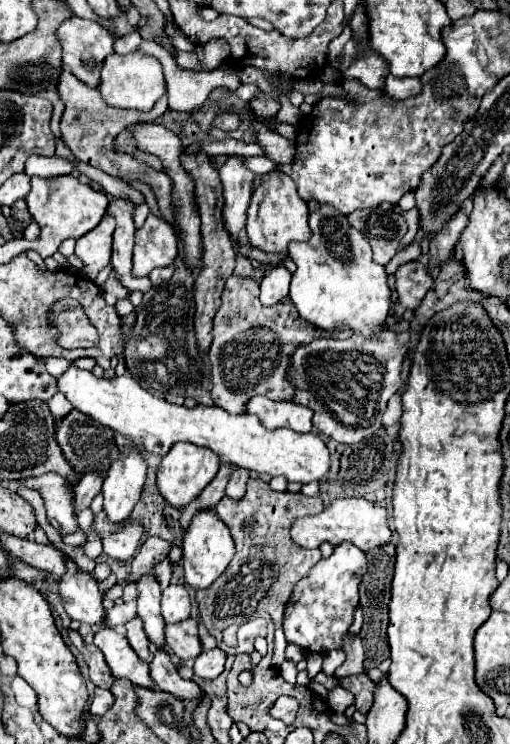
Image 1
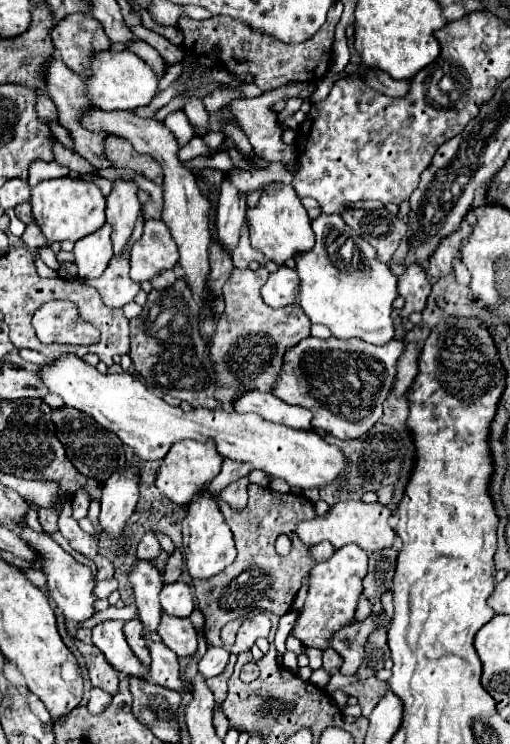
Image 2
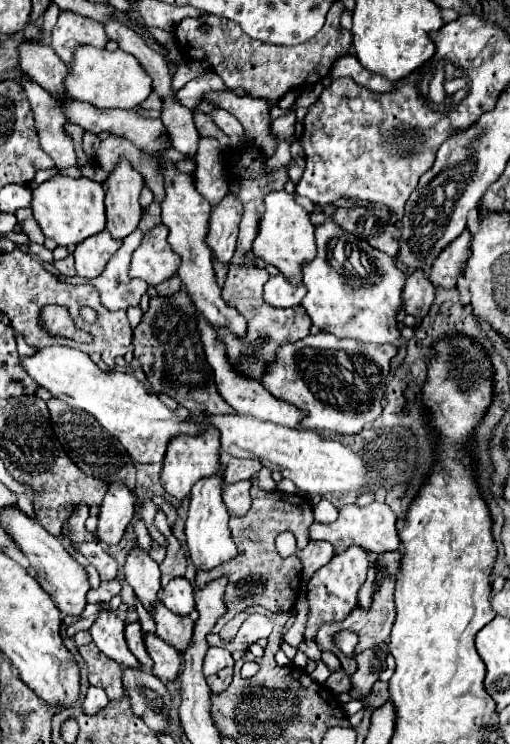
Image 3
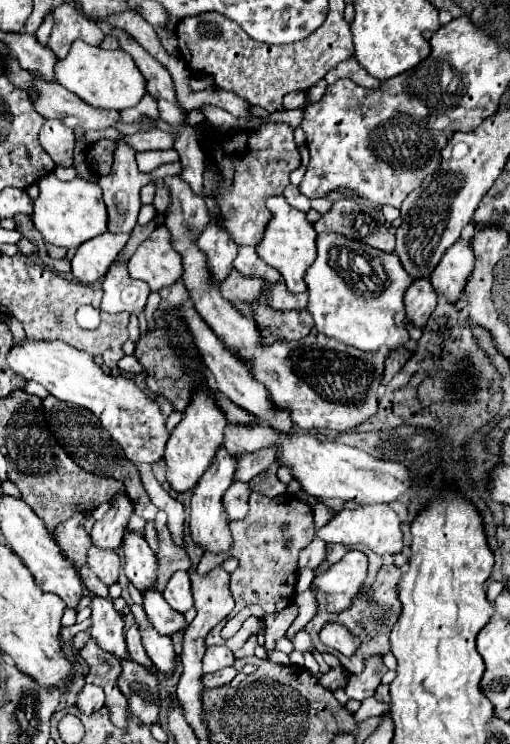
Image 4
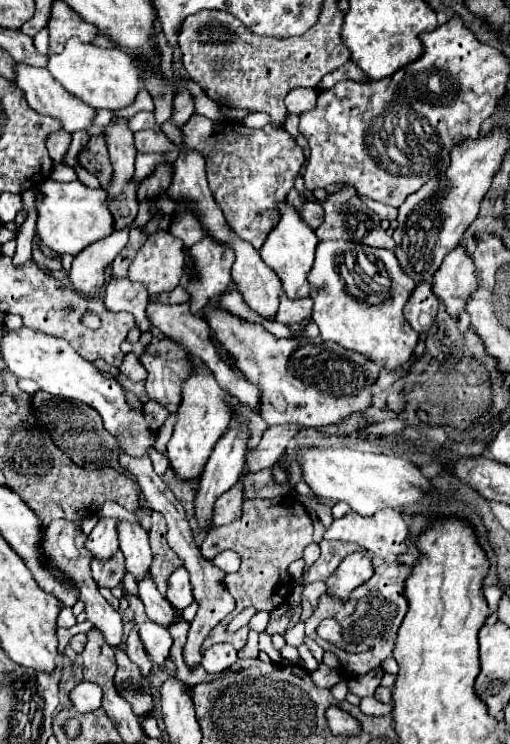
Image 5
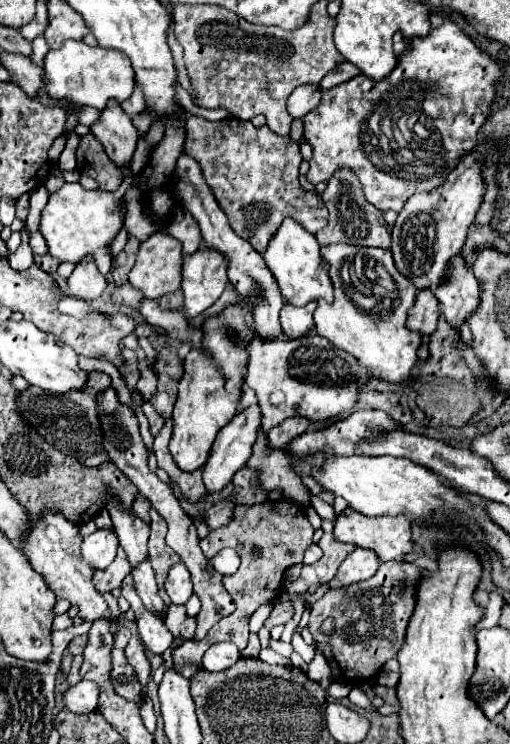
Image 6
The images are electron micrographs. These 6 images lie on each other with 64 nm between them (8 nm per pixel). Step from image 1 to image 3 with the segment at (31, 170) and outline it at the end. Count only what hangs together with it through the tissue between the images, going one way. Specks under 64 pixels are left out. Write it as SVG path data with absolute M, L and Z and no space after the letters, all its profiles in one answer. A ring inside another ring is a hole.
M50 168L50 170L38 170L38 172L34 174L32 182L30 182L30 188L40 186L42 182L46 182L48 178L52 178L52 176L56 176L56 174L60 174L60 170L58 170L58 168Z

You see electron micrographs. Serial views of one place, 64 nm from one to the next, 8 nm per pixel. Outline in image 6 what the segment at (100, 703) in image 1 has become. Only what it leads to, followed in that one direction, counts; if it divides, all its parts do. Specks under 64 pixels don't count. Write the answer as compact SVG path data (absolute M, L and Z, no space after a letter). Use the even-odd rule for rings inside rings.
M82 680L82 682L78 682L66 690L64 702L66 702L66 708L70 712L86 714L98 706L98 694L100 694L100 690L94 682Z

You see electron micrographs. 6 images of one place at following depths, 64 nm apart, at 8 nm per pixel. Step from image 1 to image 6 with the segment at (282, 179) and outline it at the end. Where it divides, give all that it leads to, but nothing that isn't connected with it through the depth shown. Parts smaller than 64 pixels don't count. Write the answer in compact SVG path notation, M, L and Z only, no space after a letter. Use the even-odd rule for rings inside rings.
M286 218L278 232L274 234L274 240L268 242L264 254L262 254L266 266L272 270L276 276L276 282L282 290L282 296L294 304L294 306L304 306L310 300L332 300L332 284L328 278L328 268L322 262L320 256L320 246L314 234L304 230L294 218Z

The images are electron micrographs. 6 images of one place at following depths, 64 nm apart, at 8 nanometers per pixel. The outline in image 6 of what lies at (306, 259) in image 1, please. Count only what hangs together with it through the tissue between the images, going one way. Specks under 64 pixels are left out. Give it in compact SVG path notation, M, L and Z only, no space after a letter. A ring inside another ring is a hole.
M334 244L322 246L322 260L330 264L328 274L334 286L334 302L318 300L318 308L314 310L316 332L330 340L334 346L354 354L362 366L370 368L374 374L380 374L388 382L400 382L410 376L412 366L416 364L416 352L420 346L420 334L406 328L406 312L412 308L418 288L394 266L394 258L390 250L384 248L362 248L350 244Z

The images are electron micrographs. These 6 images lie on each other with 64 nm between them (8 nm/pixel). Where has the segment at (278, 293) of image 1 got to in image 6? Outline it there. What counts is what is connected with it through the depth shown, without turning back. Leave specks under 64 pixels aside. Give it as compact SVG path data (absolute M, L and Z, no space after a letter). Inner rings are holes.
M308 302L306 306L290 306L284 304L280 312L280 324L286 338L302 338L312 326L312 314L316 310L316 302Z

